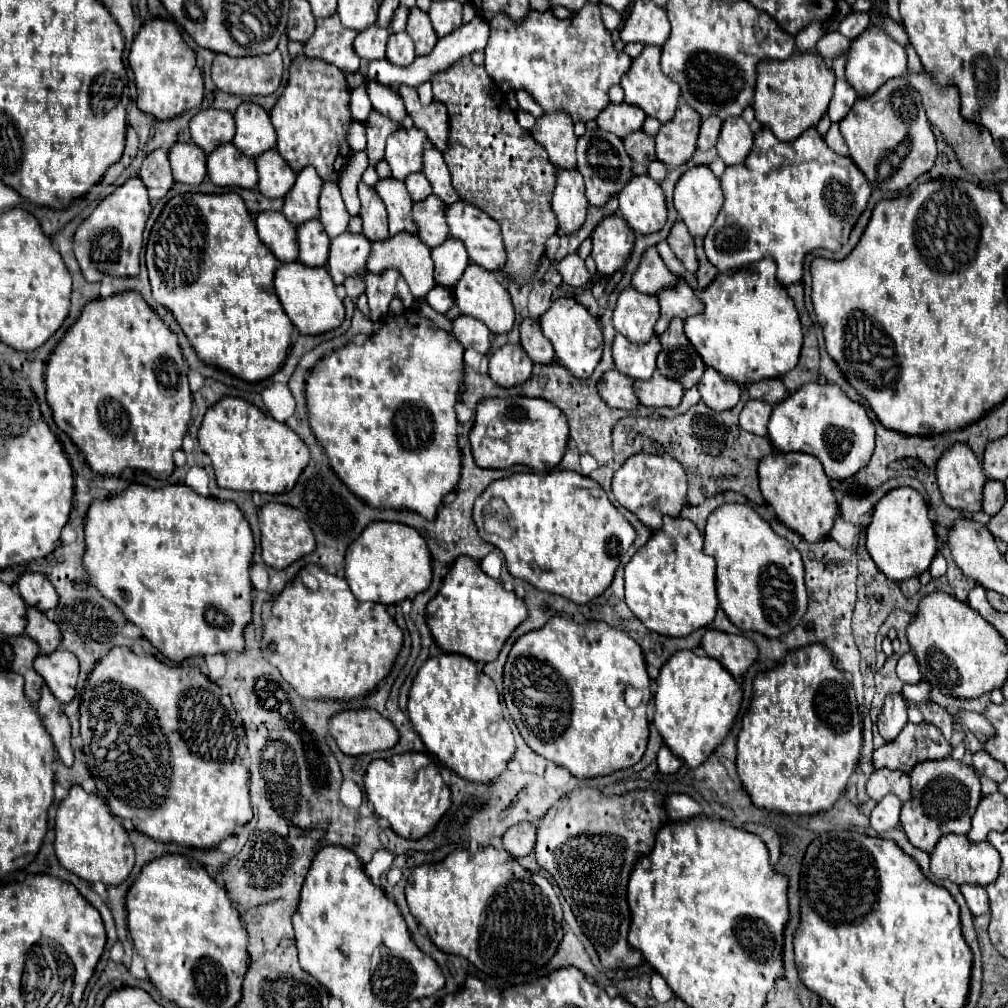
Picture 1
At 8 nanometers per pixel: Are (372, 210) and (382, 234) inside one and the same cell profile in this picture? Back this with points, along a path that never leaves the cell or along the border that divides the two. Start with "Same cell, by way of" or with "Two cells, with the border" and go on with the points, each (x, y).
Same cell, by way of (376, 222)

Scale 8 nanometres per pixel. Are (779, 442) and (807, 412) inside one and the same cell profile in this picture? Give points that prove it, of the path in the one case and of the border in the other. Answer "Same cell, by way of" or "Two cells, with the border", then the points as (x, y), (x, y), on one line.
Same cell, by way of (785, 434), (798, 435)

